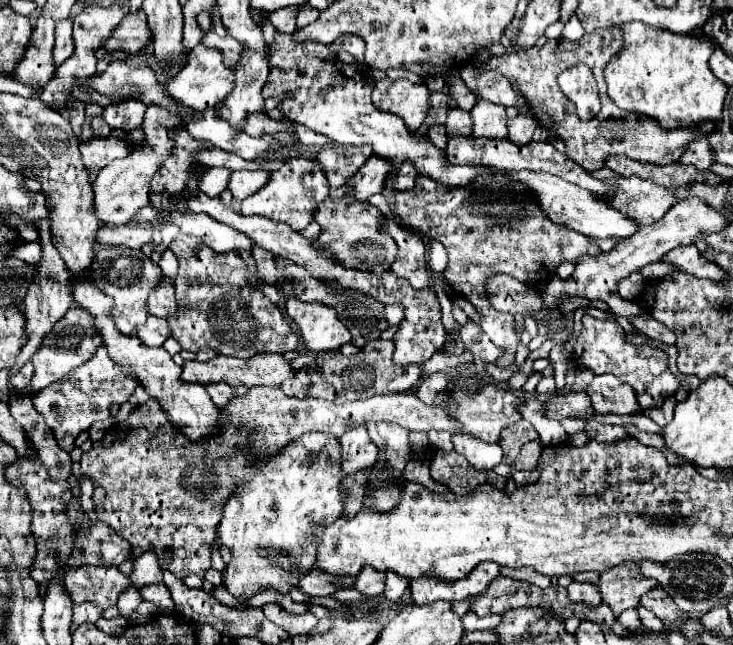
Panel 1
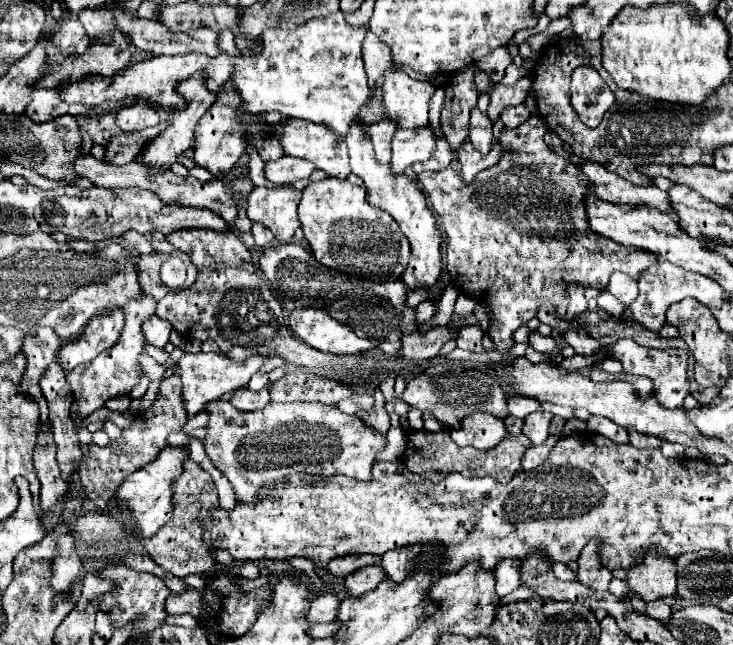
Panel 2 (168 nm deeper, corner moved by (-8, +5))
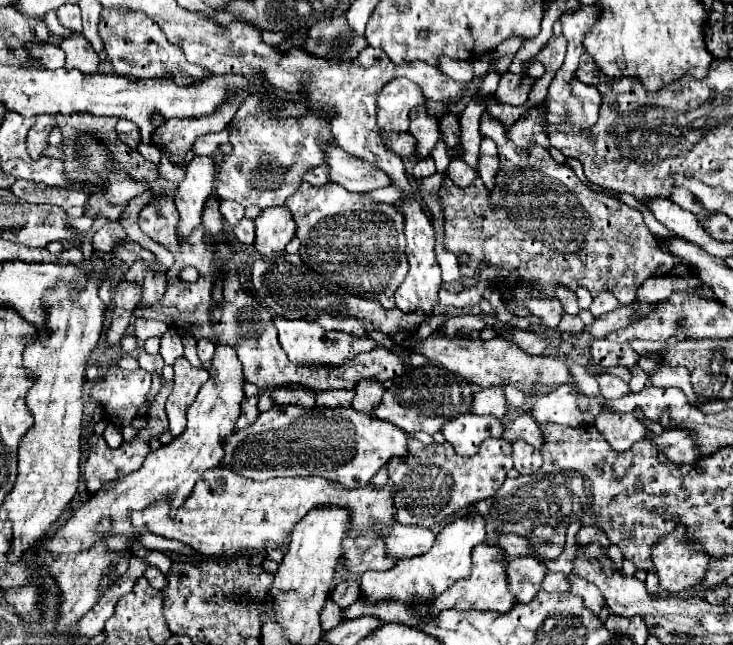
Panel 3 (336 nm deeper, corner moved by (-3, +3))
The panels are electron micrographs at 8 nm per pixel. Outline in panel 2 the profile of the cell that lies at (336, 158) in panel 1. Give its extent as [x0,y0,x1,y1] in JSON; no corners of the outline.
[367,120,397,164]

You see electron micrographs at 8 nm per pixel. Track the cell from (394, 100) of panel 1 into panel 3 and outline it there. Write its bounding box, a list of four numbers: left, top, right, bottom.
[378,78,426,132]

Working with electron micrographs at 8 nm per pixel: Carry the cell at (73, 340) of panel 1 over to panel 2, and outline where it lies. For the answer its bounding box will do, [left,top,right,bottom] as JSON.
[59,308,123,370]

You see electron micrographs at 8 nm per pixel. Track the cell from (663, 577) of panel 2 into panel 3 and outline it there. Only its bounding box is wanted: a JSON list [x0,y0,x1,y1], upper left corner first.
[652,528,708,598]

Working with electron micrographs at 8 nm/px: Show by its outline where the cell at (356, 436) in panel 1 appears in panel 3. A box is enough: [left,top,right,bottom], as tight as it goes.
[352,380,386,416]

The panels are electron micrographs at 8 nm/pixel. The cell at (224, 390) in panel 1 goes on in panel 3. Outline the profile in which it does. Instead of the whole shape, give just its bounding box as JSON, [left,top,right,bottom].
[236,396,260,428]

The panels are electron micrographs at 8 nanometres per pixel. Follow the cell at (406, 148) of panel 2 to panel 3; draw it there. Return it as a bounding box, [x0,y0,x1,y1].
[410,108,440,160]

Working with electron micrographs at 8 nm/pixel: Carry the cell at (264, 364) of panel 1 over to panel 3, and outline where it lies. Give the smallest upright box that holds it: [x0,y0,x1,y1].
[166,356,210,436]

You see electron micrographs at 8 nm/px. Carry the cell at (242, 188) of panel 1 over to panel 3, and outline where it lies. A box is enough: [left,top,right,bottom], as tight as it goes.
[302,163,329,187]

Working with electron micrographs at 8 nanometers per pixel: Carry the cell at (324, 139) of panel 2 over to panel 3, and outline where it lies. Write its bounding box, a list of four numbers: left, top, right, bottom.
[324,142,388,192]

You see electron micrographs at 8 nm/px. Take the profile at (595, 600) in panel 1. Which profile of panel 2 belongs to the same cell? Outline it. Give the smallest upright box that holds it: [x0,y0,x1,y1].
[577,538,613,590]

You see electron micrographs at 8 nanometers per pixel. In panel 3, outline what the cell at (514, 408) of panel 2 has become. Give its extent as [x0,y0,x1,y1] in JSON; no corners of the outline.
[472,388,508,418]

